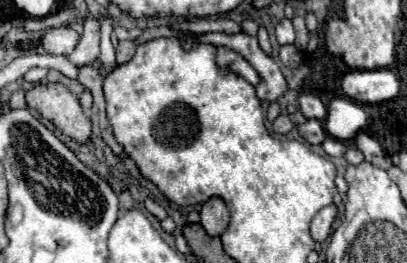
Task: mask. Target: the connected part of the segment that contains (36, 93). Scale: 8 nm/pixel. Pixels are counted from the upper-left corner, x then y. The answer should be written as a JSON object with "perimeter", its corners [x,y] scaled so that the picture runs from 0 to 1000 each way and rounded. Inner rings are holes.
{"perimeter":[[[152,316],[84,323],[64,354],[69,407],[88,414],[108,452],[128,460],[157,513],[192,544],[211,544],[221,521],[221,452],[206,437],[182,354]]]}

